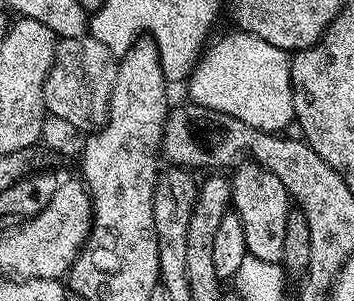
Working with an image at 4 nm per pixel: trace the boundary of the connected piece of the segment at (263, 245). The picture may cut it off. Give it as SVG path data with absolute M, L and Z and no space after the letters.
M252 160L242 161L231 174L231 206L243 224L243 236L247 240L249 254L259 260L280 263L288 212L291 209L289 190L283 180Z

